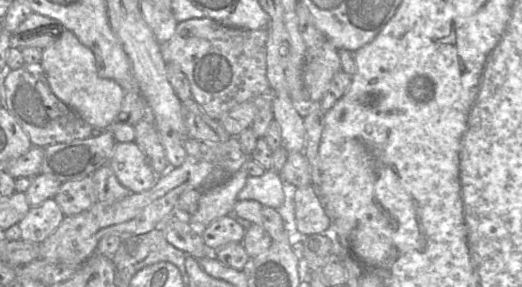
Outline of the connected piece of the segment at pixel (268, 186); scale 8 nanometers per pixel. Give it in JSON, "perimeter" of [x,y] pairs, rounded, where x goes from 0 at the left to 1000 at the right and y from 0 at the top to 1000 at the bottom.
{"perimeter":[[[521,592],[500,613],[477,613],[454,697],[490,697],[506,721],[531,728],[546,700],[544,634],[536,606]]]}

